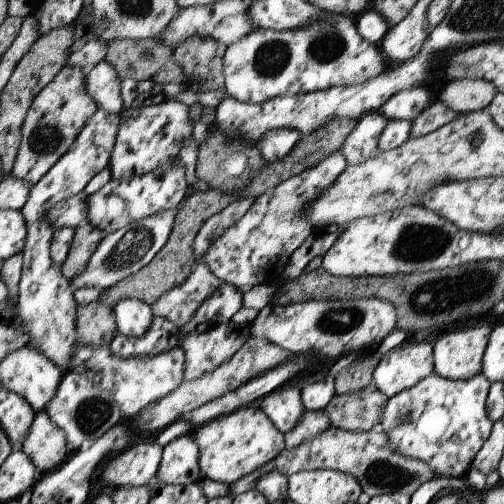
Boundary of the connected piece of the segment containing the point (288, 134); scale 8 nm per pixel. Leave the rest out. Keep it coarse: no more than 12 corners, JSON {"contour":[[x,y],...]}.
{"contour":[[281,128],[267,133],[257,147],[268,163],[284,160],[301,132]]}

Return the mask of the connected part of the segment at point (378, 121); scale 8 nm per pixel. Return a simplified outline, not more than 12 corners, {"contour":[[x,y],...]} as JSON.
{"contour":[[370,111],[356,121],[341,150],[349,166],[381,153],[387,118]]}

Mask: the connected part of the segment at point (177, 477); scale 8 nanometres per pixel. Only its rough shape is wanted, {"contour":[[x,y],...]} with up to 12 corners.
{"contour":[[193,433],[164,448],[156,481],[169,485],[204,478]]}

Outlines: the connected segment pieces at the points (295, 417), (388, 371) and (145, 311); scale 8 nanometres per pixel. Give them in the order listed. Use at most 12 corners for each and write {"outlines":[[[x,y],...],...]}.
{"outlines":[[[282,388],[261,409],[283,434],[306,411],[301,390]],[[433,340],[400,344],[372,381],[392,398],[434,373]],[[136,299],[113,308],[118,333],[141,339],[153,326],[153,307]]]}

